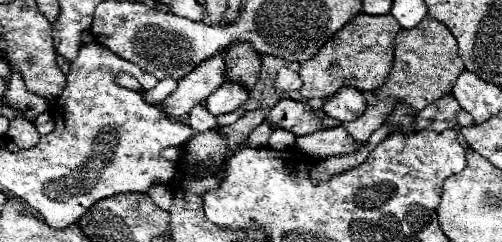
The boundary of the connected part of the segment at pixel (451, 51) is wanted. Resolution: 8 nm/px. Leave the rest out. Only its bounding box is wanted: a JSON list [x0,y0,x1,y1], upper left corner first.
[342,16,464,144]

